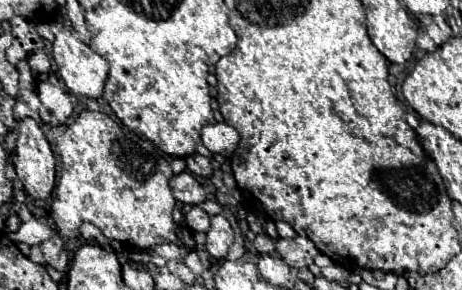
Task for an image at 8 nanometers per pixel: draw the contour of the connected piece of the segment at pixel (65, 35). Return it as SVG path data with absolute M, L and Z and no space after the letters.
M60 30L52 46L54 62L66 88L76 96L100 98L109 73L109 64L70 30Z

